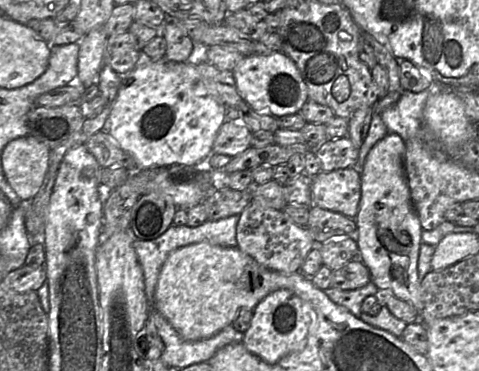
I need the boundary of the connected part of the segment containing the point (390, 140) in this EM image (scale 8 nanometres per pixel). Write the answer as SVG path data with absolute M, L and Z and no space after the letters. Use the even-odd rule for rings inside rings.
M388 133L370 149L360 173L361 198L354 220L358 257L367 267L371 281L378 289L390 290L394 296L410 303L419 318L423 310L423 302L417 266L423 229L411 201L410 189L404 171L405 149L405 141L396 133Z

